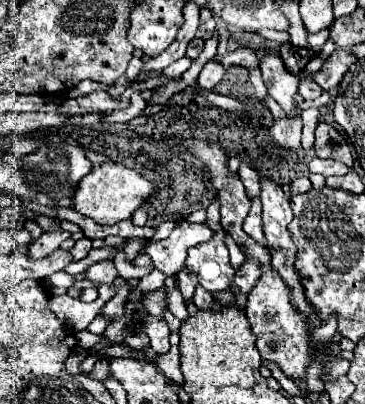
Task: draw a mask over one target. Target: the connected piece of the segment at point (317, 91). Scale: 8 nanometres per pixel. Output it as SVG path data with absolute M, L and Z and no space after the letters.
M300 80L300 96L304 98L304 100L316 100L324 90L316 84L316 82L306 82L306 80Z

